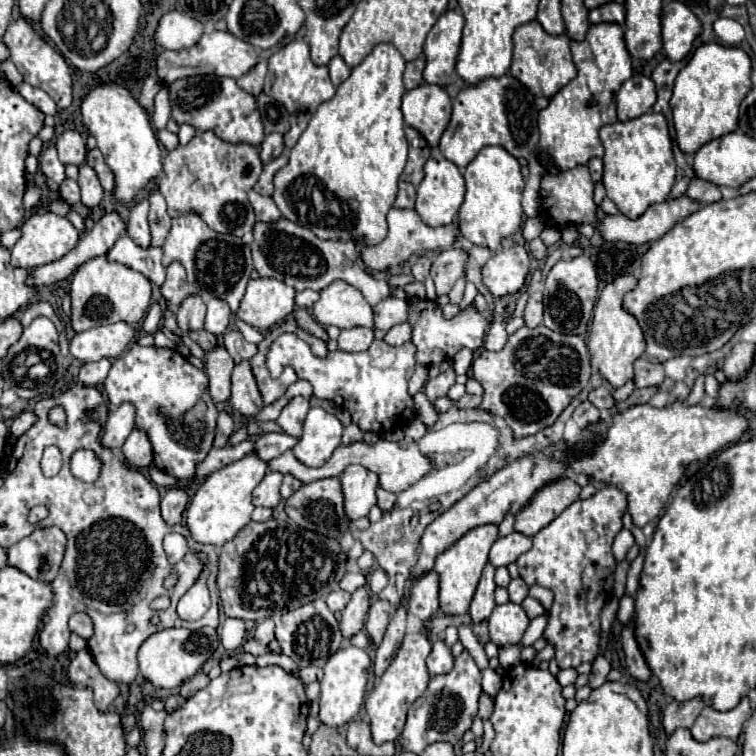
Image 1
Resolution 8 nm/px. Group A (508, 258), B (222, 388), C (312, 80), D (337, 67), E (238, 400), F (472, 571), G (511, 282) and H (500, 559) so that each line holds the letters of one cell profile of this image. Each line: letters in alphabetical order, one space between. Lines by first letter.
A G
B
C
D
E
F
H

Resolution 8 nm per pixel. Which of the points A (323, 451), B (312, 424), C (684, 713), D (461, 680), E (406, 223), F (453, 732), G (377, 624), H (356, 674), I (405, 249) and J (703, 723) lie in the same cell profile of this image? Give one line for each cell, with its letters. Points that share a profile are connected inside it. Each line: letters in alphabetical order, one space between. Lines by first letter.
A B
C
D F
E I
G
H
J

